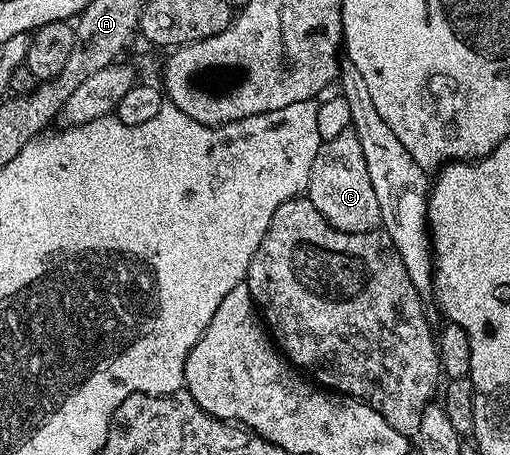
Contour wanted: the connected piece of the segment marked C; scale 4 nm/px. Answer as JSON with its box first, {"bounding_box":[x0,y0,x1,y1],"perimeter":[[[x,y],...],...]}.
{"bounding_box":[306,131,380,233],"perimeter":[[[354,131],[320,142],[306,196],[338,231],[370,233],[380,225],[378,195],[374,195],[374,183],[370,183],[370,171],[366,171],[366,158],[362,156],[362,147]]]}

